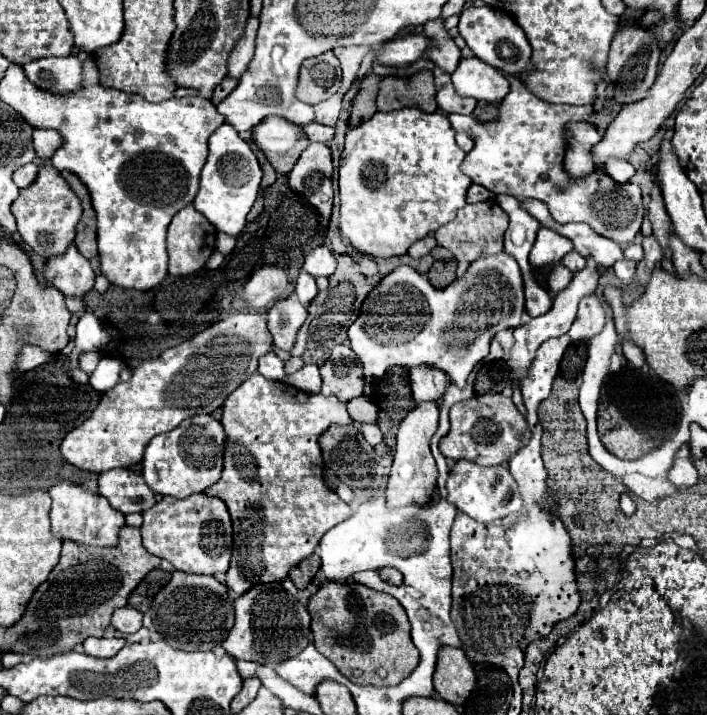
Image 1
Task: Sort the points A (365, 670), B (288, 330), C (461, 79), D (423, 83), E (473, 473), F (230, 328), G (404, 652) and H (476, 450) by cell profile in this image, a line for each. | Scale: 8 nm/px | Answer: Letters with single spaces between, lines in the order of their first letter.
A G
B
C
D
E
F
H

